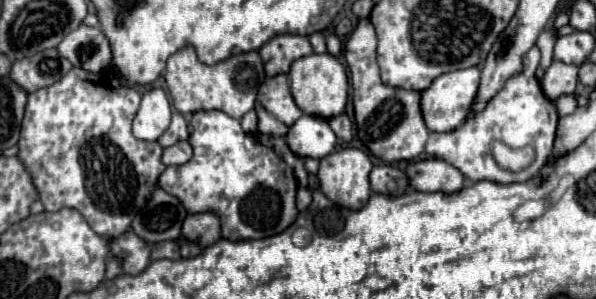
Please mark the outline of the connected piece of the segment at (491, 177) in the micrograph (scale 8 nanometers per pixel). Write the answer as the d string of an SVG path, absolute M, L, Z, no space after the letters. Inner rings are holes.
M532 47L532 51L524 57L524 71L520 75L508 79L504 89L488 103L488 107L482 113L468 119L456 131L430 133L430 139L426 143L426 153L452 163L472 183L492 181L492 183L500 183L500 185L510 185L510 183L524 183L524 181L532 179L540 171L542 165L536 167L536 163L532 163L528 169L524 169L520 173L504 171L496 165L496 161L492 157L492 143L496 141L496 135L502 135L504 131L530 131L530 135L538 135L546 129L546 135L556 135L558 111L556 111L556 105L540 89L540 83L536 79L538 65L540 65L540 49Z

